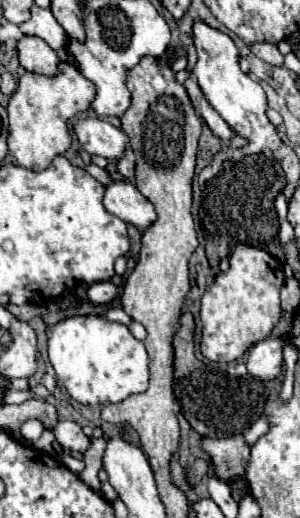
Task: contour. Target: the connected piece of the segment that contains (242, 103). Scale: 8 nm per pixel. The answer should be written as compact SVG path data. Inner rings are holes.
M196 21L194 23L194 45L198 51L198 63L194 67L198 85L204 91L208 103L220 113L220 117L228 123L228 127L236 135L240 135L248 141L248 145L240 147L240 151L244 155L252 155L252 153L260 153L262 149L272 149L272 151L280 149L282 139L278 137L276 127L266 117L266 109L268 109L266 93L260 83L250 79L250 75L246 75L240 69L238 49L236 49L234 41L226 33L212 29L202 21Z

